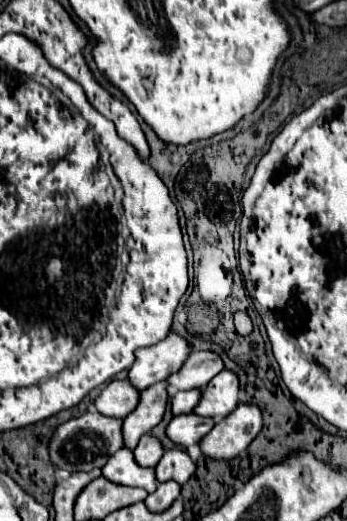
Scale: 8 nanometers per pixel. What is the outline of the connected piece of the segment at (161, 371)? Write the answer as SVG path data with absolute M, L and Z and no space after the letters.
M171 331L165 341L149 349L137 349L135 363L129 371L129 381L139 391L143 391L153 383L169 379L171 373L177 373L177 369L181 369L185 357L189 357L191 351L193 345L189 343L189 339Z

